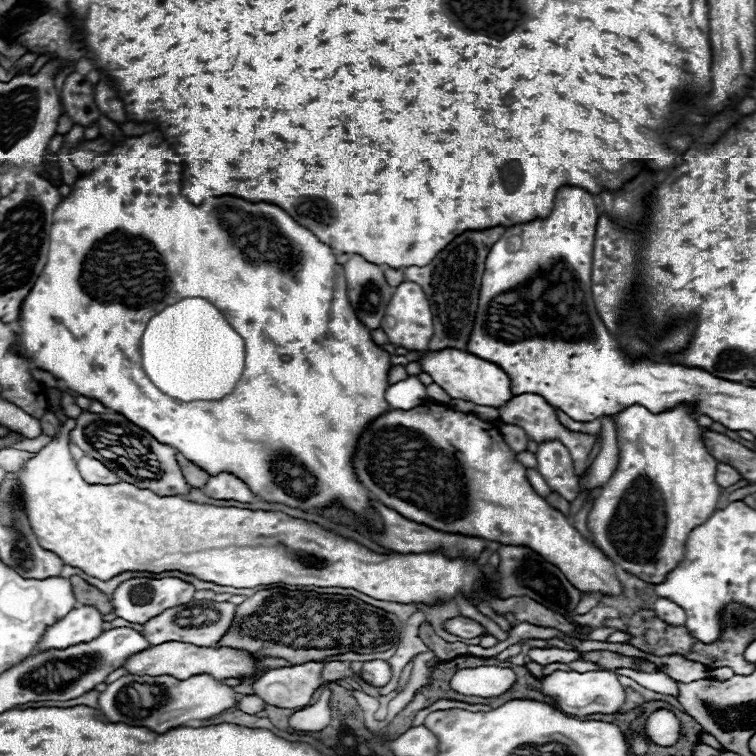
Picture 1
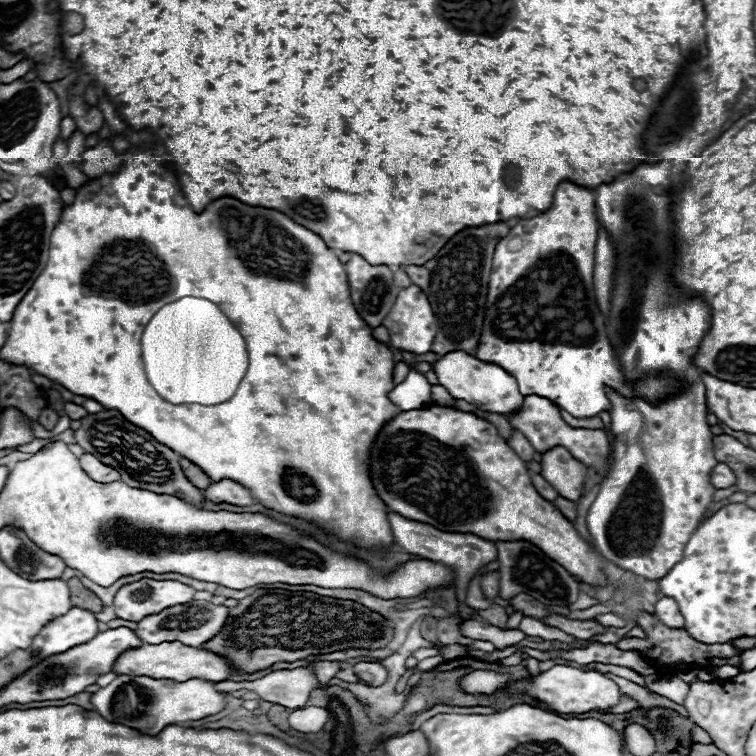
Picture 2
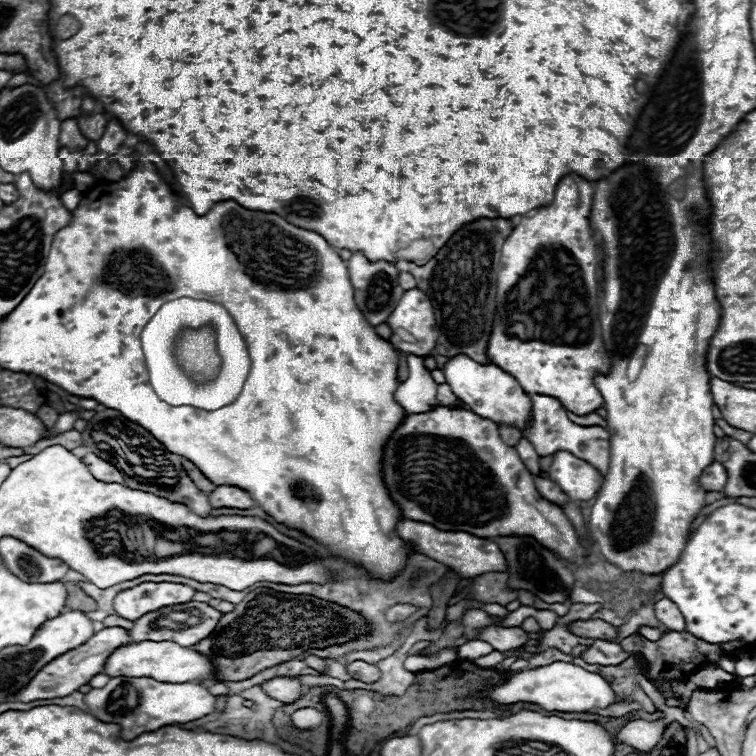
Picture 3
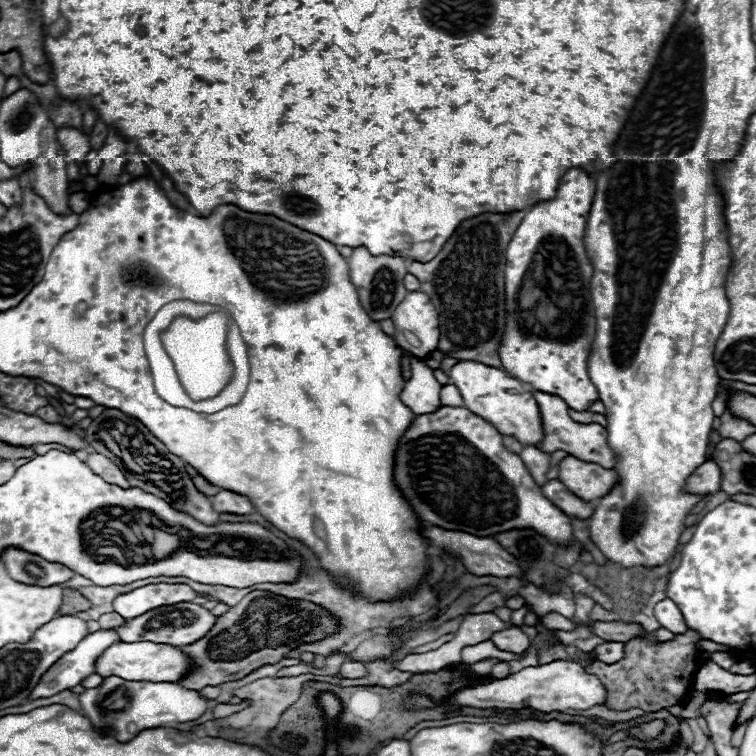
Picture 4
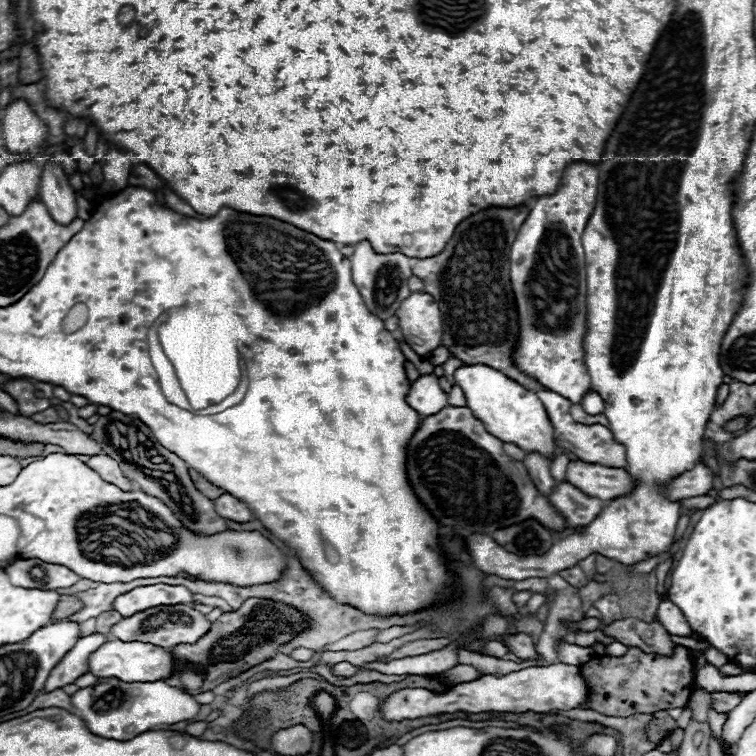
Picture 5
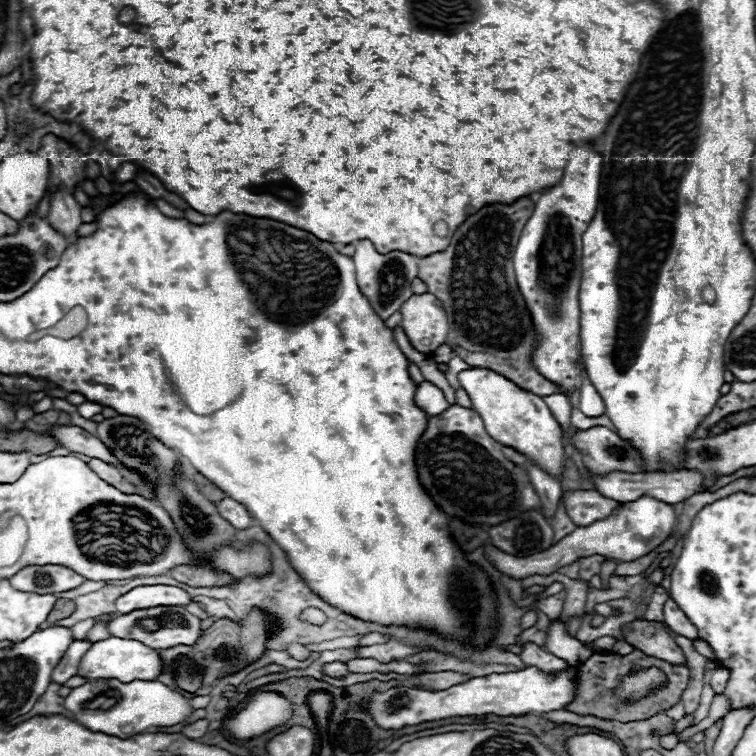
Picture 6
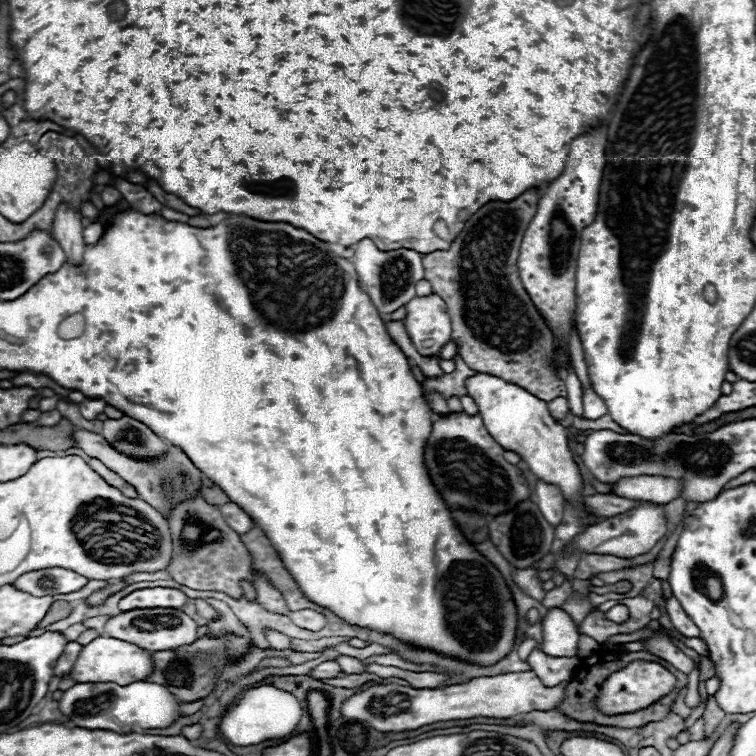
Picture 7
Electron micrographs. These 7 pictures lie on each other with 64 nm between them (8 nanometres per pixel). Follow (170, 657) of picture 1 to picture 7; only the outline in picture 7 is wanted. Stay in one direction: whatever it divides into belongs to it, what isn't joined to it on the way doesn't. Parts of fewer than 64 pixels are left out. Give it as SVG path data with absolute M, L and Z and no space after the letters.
M100 636L100 638L94 638L90 644L86 644L80 650L76 664L72 666L68 678L76 680L78 684L80 682L116 682L120 686L126 686L126 684L146 678L150 672L152 672L152 658L148 650L140 650L134 644L122 642L116 638Z

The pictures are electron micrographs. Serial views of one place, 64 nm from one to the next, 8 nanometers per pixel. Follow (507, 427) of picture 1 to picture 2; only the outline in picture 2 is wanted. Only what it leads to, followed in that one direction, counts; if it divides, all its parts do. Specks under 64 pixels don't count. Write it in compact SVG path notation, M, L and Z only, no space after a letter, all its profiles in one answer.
M516 430L514 436L508 440L508 444L510 444L510 448L512 448L526 464L534 460L534 448L532 448L532 444L530 444L518 430Z

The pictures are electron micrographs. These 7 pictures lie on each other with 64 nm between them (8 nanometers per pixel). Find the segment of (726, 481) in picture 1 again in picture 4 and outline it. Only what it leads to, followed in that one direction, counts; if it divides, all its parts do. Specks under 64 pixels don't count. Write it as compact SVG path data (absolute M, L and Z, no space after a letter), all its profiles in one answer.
M712 460L704 462L688 476L684 488L690 494L702 494L702 496L720 490L720 468Z

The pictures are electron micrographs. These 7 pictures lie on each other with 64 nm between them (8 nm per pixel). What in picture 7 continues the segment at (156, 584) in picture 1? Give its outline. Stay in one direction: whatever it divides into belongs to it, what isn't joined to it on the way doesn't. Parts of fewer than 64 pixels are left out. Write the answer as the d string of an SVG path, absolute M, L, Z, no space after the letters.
M144 588L122 598L118 608L122 612L134 608L182 608L186 600L186 594L174 588Z

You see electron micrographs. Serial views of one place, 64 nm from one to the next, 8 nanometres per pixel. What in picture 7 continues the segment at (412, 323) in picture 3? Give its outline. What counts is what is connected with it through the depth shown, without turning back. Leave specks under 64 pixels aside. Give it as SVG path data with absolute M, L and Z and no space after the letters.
M430 294L412 298L406 306L408 316L404 320L406 332L422 356L436 356L442 346L450 342L452 324L446 304L440 296Z

